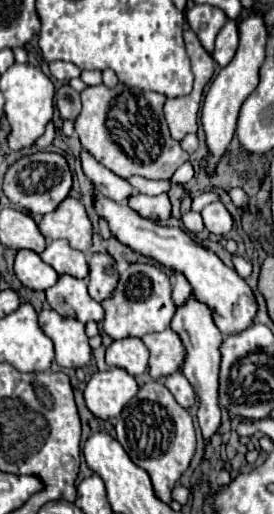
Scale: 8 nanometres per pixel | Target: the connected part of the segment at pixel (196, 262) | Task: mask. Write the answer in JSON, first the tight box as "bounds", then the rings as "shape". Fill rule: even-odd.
{"bounds":[96,199,258,335],"shape":[[[96,199],[96,213],[100,217],[108,219],[110,231],[124,245],[128,245],[130,249],[134,249],[136,253],[140,253],[144,257],[152,257],[158,263],[184,273],[184,277],[192,285],[196,297],[212,309],[214,323],[224,335],[238,335],[254,323],[258,305],[256,305],[256,297],[254,297],[252,289],[248,287],[248,283],[234,269],[226,267],[216,253],[212,253],[210,249],[206,249],[204,245],[194,241],[186,231],[182,231],[178,227],[164,227],[150,219],[144,219],[136,211],[132,211],[128,205],[120,207],[112,199]]]}

